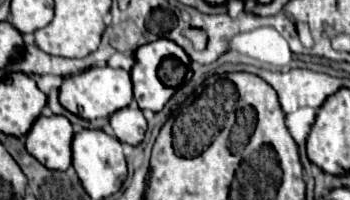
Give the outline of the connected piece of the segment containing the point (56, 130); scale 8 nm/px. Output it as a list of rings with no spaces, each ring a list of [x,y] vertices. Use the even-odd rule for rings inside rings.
[[[39,116],[25,138],[27,152],[47,168],[65,170],[71,166],[73,128],[65,116]]]

